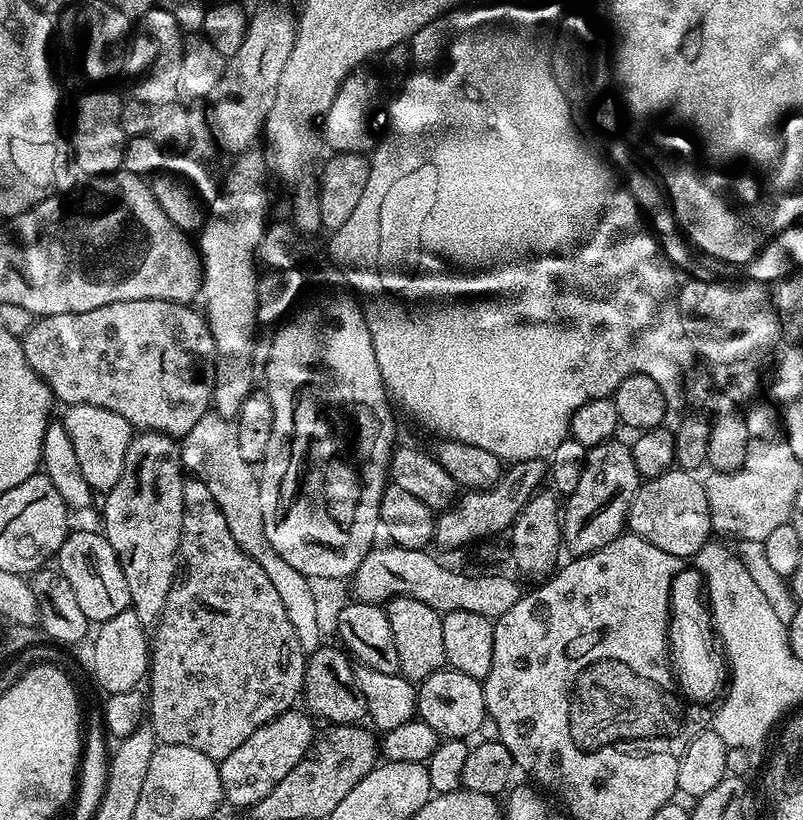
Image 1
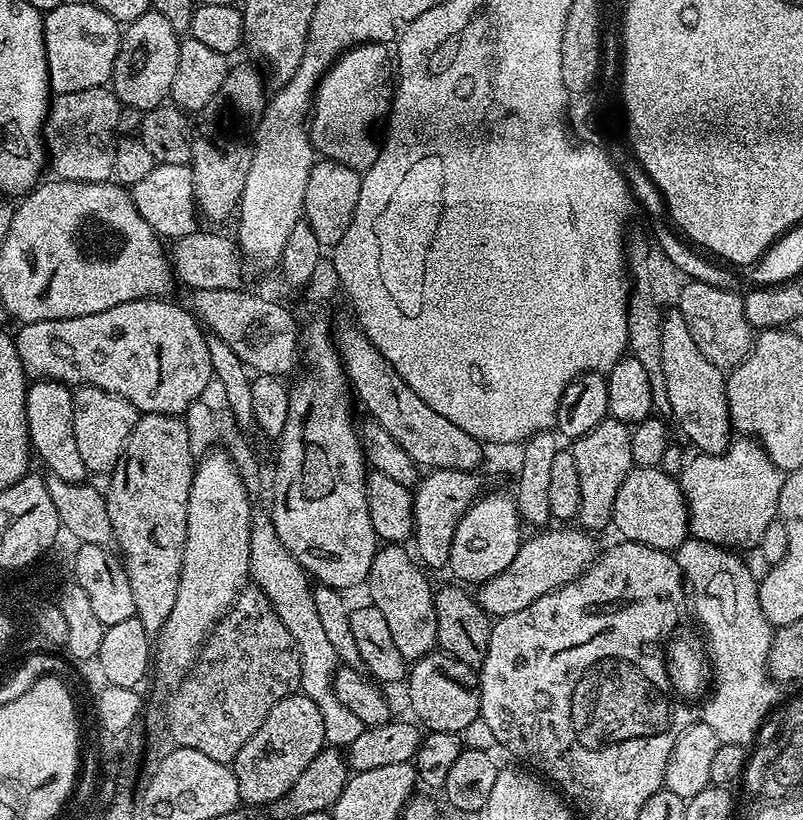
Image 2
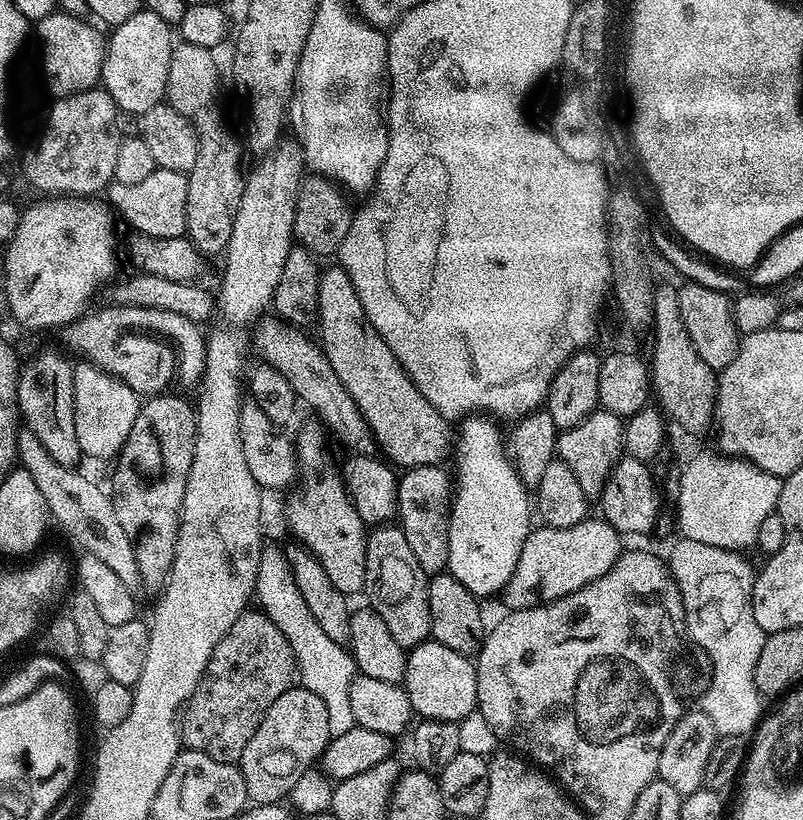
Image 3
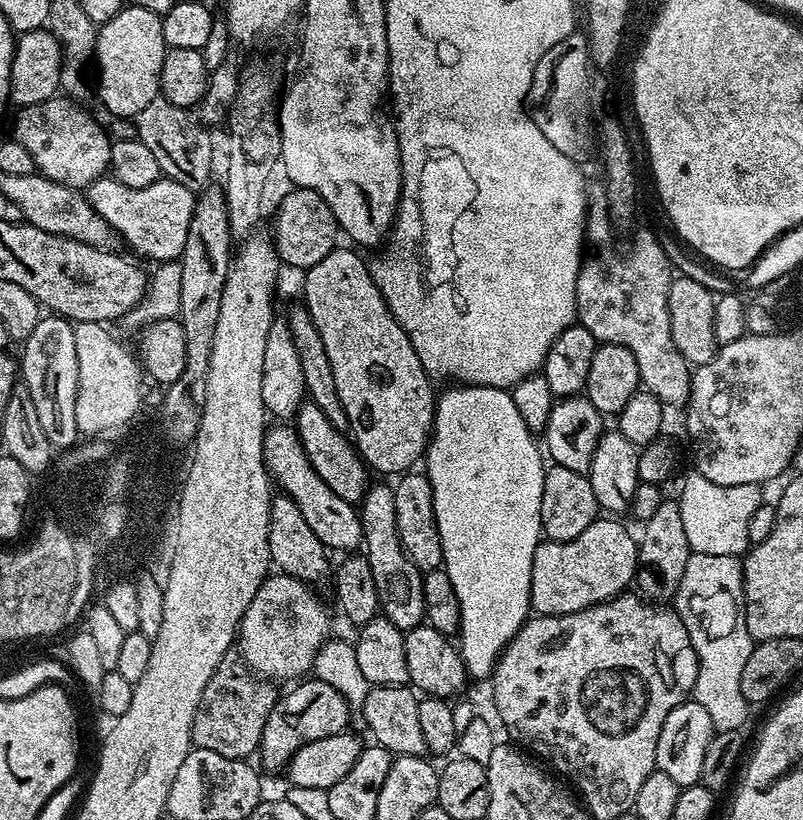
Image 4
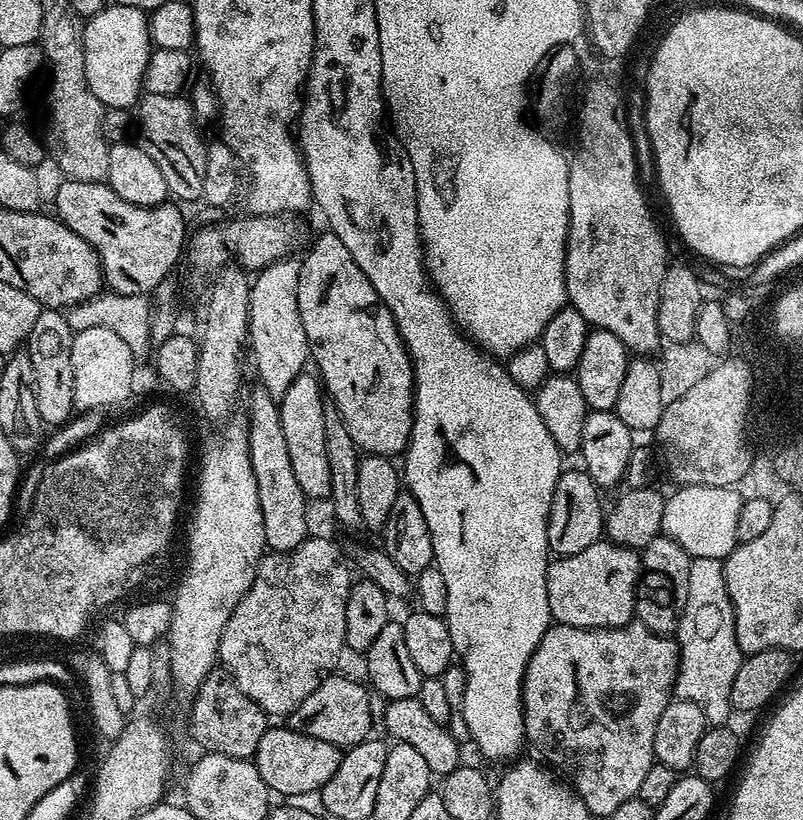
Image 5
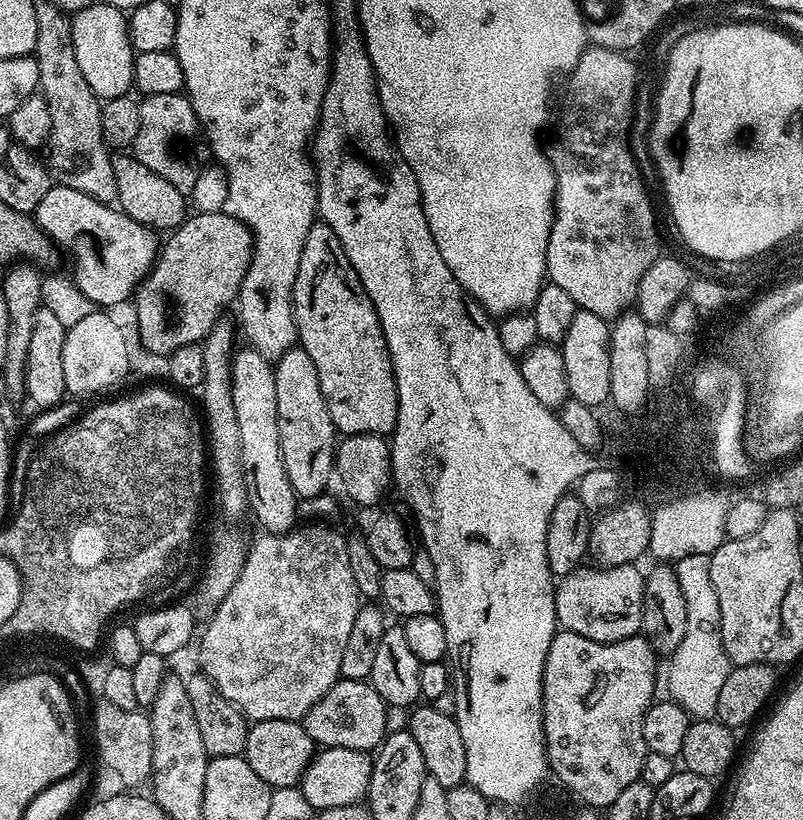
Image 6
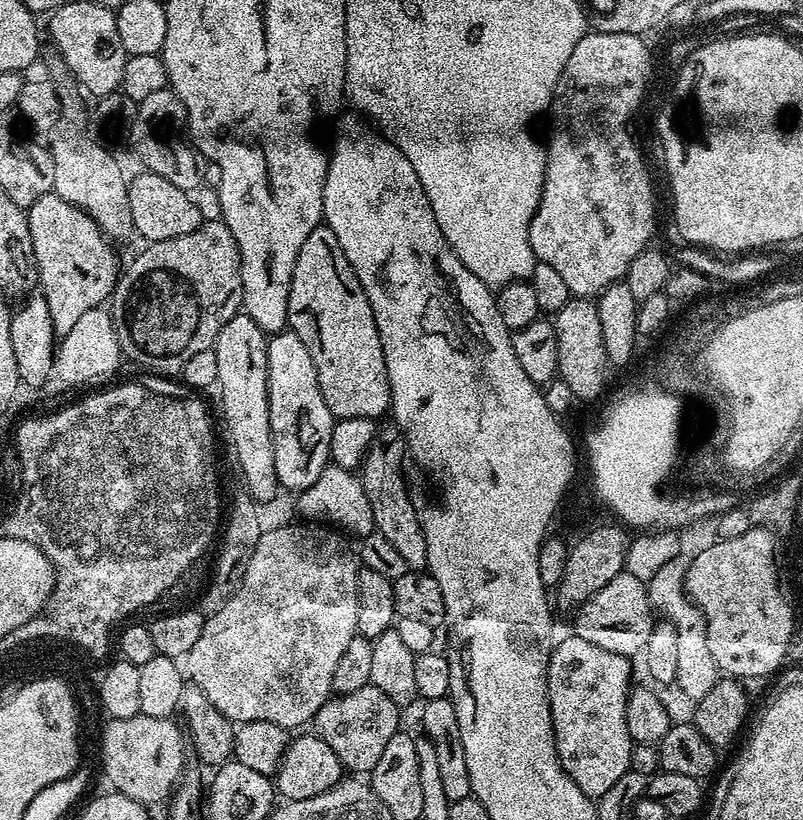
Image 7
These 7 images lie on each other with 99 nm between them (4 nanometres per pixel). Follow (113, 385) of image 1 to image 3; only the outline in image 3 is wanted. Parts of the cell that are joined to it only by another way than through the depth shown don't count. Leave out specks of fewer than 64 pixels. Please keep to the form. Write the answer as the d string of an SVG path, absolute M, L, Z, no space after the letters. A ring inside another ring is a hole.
M107 307L93 316L80 316L66 328L69 342L85 352L89 361L129 384L137 394L163 393L175 376L182 383L192 385L203 377L206 336L196 329L197 321L166 310Z

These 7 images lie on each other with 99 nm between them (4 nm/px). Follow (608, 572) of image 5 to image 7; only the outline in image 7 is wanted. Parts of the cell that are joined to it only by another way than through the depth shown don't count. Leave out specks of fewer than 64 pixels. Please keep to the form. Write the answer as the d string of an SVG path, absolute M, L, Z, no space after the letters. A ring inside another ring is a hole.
M627 570L610 578L602 590L585 600L575 612L574 635L586 638L586 642L594 642L594 646L602 646L602 650L610 650L610 654L622 654L629 658L639 657L649 641L654 625L654 609L648 601L647 583L634 578L634 574Z

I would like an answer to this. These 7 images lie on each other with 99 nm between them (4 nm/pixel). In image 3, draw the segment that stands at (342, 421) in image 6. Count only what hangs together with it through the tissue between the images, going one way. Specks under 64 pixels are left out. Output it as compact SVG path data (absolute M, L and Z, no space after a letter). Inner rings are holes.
M325 267L321 271L318 282L319 328L318 343L330 366L334 366L334 374L338 374L342 386L346 386L350 398L354 398L362 418L368 423L375 447L379 451L381 448L385 452L383 455L400 470L423 464L443 465L454 448L454 432L448 429L451 428L449 421L426 402L422 390L418 390L409 378L394 350L390 350L369 322L358 298L358 290L342 267Z

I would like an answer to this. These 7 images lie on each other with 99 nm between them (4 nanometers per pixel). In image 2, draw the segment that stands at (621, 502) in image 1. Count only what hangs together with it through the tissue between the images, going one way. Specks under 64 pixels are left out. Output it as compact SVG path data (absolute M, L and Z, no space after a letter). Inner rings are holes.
M609 418L594 426L590 434L582 434L577 440L571 441L570 451L577 466L580 483L578 524L581 529L600 534L604 527L607 529L611 525L614 498L618 498L618 486L622 486L626 474L634 467L630 454L631 437L632 428L629 425Z

